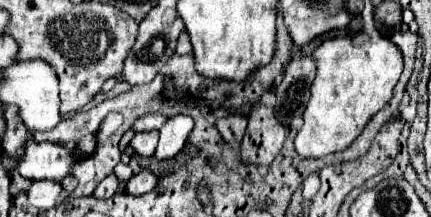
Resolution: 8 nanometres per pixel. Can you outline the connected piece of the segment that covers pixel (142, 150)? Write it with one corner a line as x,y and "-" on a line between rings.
152,131
152,133
136,133
130,141
130,147
142,155
142,157
152,157
154,151
156,151
156,141
158,141
158,133

